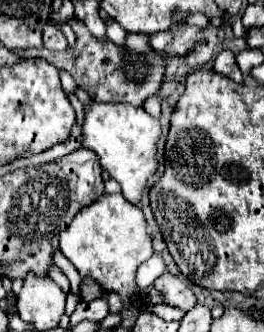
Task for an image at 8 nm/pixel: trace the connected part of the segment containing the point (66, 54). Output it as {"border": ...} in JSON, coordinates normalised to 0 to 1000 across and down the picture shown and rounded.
{"border":[[[295,60],[265,66],[273,90],[288,96],[288,145],[242,151],[242,157],[197,157],[197,151],[91,151],[61,157],[83,175],[167,175],[212,205],[258,211],[288,253],[318,265],[348,301],[364,307],[485,307],[500,319],[538,319],[538,307],[561,289],[583,289],[614,253],[621,229],[621,181],[606,181],[606,157],[576,151],[561,133],[561,108],[545,102],[485,102],[477,114],[477,151],[447,145],[417,120],[348,120],[348,102],[318,72]]]}

